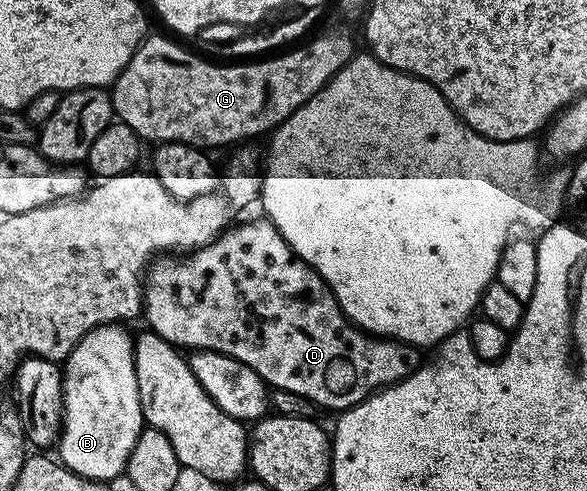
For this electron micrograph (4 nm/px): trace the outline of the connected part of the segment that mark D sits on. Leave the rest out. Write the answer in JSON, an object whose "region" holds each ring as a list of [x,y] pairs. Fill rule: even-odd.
{"region":[[[261,216],[254,222],[240,222],[199,250],[184,256],[161,256],[148,267],[143,279],[143,318],[149,321],[152,333],[189,352],[210,350],[231,356],[247,364],[273,390],[295,392],[314,407],[326,406],[334,412],[358,406],[370,394],[402,382],[417,369],[416,349],[370,336],[346,318],[332,288],[293,253],[272,222]]]}

